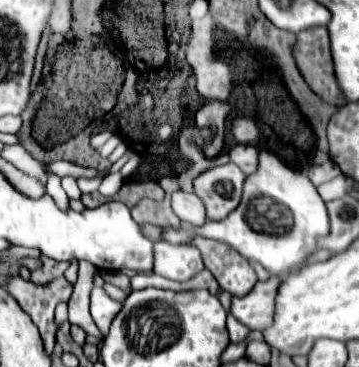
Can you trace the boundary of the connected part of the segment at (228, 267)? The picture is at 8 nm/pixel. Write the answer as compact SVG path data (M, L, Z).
M197 240L207 270L215 276L219 286L233 296L245 296L257 284L257 274L251 264L233 252L227 244L215 240Z

